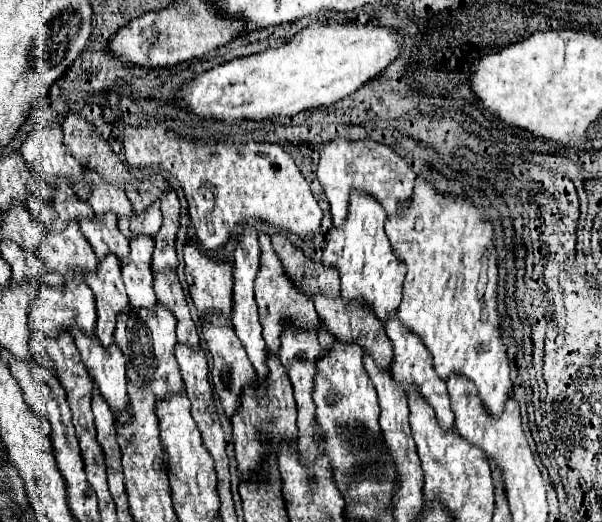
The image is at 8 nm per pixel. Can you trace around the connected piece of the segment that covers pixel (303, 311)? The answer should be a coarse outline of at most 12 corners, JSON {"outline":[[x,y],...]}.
{"outline":[[260,230],[254,282],[266,350],[280,346],[282,322],[318,326],[312,296],[282,268]]}

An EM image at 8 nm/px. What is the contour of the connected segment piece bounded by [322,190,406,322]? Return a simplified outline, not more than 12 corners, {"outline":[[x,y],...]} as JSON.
{"outline":[[352,190],[324,264],[342,298],[398,310],[406,264],[384,232],[386,210]]}

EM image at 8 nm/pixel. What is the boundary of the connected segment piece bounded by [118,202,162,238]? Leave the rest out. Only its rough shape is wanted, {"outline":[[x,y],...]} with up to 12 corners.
{"outline":[[158,202],[142,214],[118,218],[118,228],[134,234],[154,234],[162,224]]}

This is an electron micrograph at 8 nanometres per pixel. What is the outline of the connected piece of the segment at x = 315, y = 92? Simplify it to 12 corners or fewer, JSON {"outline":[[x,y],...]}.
{"outline":[[314,22],[178,94],[228,124],[336,104],[400,56],[394,26]]}

